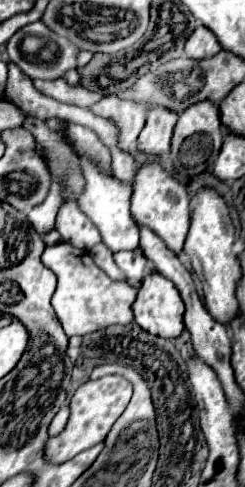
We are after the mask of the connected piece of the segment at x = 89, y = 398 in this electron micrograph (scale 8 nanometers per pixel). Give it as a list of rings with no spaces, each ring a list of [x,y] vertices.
[[[104,376],[100,380],[88,380],[86,384],[82,384],[70,400],[70,418],[66,428],[58,436],[50,438],[46,444],[48,460],[66,462],[76,454],[80,454],[82,450],[100,444],[110,432],[112,424],[128,406],[130,396],[132,396],[132,384],[124,376]]]

